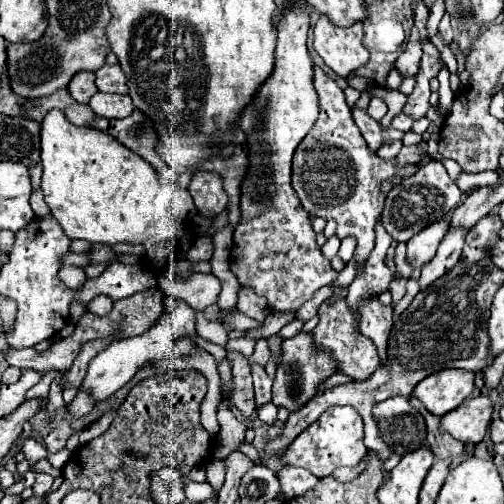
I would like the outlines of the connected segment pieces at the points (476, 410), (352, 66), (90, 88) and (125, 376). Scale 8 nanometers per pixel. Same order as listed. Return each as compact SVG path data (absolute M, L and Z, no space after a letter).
M470 397L458 409L442 417L442 431L462 443L480 443L492 423L494 403L490 397Z
M322 15L314 27L312 47L338 77L348 77L366 65L370 57L368 49L362 45L362 37L362 23L356 23L356 27L344 31L342 27L332 27L332 23L328 23Z
M82 71L80 75L74 75L74 79L68 85L68 91L78 103L88 103L88 99L98 91L94 85L94 73Z
M172 299L172 315L168 315L168 311L162 313L160 321L150 329L146 331L144 335L140 337L130 337L130 339L120 339L120 341L114 341L112 345L108 345L104 351L100 351L90 363L88 363L88 371L82 379L82 385L80 385L80 391L86 391L94 405L106 401L110 395L114 395L122 385L126 385L134 373L144 365L144 363L150 363L150 361L160 361L160 359L166 359L168 351L172 349L172 343L180 337L180 335L196 335L194 331L194 311L180 299Z

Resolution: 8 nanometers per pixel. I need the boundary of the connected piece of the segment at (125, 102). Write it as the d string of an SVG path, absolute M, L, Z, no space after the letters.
M96 93L88 105L98 117L106 119L124 119L134 111L132 99L118 93Z

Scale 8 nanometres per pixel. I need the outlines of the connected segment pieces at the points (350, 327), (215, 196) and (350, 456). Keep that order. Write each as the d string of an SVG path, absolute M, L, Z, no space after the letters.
M346 299L338 301L336 305L328 305L328 301L326 301L320 307L320 323L314 329L314 341L316 341L316 345L330 349L334 359L338 361L338 371L350 375L354 381L366 381L380 365L376 347L372 347L372 341L364 339L362 335L358 335L354 331L354 317L350 313L350 307L346 305Z
M198 171L188 187L194 205L202 217L216 219L228 205L228 195L222 189L222 177L208 171Z
M350 406L330 407L320 415L316 423L312 423L306 431L302 431L292 445L286 449L282 461L284 465L304 467L316 477L328 477L336 467L354 467L358 465L368 449L364 447L364 425L360 413Z

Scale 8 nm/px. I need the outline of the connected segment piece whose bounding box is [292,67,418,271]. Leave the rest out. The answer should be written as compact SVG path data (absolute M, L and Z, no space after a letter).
M314 67L314 89L318 95L320 113L312 131L300 141L292 159L292 187L302 203L302 207L312 217L334 219L336 237L342 241L346 237L356 239L354 261L358 271L364 269L374 243L376 243L376 223L382 217L386 193L380 191L382 181L400 183L416 175L418 167L406 165L398 167L396 159L380 159L372 153L354 125L350 107L346 105L344 91L330 79L320 67Z

